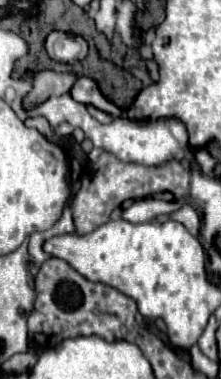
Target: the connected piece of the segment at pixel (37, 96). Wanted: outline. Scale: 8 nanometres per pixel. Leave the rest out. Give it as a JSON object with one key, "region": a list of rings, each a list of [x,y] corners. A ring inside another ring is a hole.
{"region":[[[38,71],[34,75],[34,89],[24,99],[24,105],[30,107],[34,103],[40,103],[54,95],[70,93],[74,81],[78,81],[76,73],[56,73],[56,71]]]}

